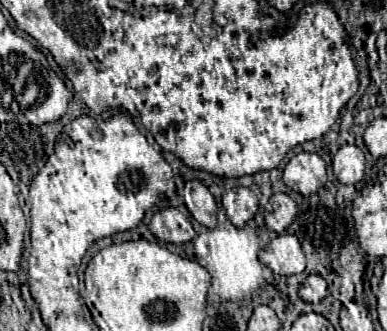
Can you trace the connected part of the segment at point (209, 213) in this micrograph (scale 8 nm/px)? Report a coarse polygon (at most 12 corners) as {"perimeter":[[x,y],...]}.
{"perimeter":[[189,181],[185,207],[205,227],[217,225],[215,197],[201,181]]}

